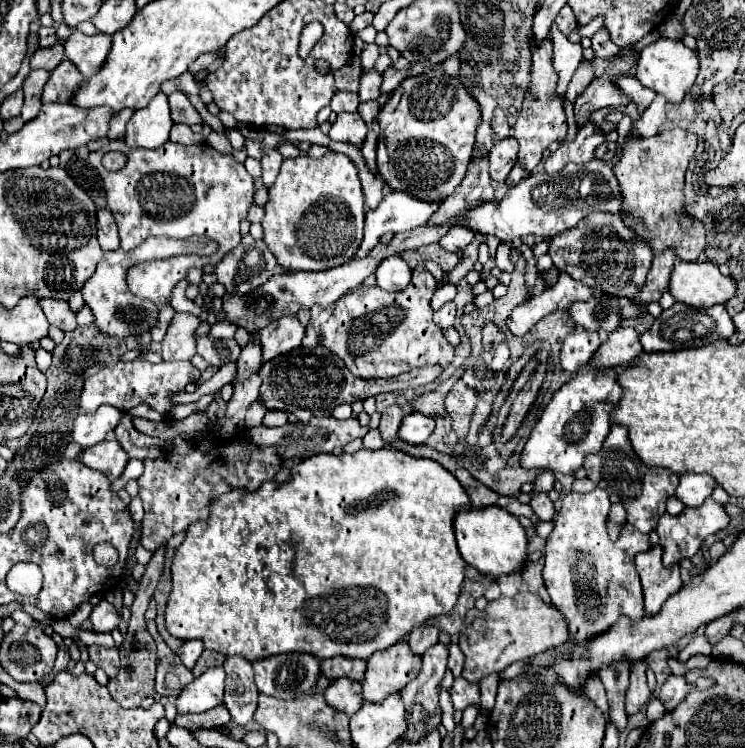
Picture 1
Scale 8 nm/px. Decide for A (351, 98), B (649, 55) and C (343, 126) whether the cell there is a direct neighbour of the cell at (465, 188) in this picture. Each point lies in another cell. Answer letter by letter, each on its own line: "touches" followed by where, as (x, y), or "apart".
A: apart
B: apart
C: apart

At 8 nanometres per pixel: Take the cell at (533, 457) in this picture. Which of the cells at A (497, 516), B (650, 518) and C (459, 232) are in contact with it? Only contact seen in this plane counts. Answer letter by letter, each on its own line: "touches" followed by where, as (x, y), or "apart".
A: apart
B: touches (600, 446)
C: apart

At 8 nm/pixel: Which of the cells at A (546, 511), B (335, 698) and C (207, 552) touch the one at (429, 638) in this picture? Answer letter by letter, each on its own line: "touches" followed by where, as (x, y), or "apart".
A: apart
B: apart
C: touches (413, 627)

